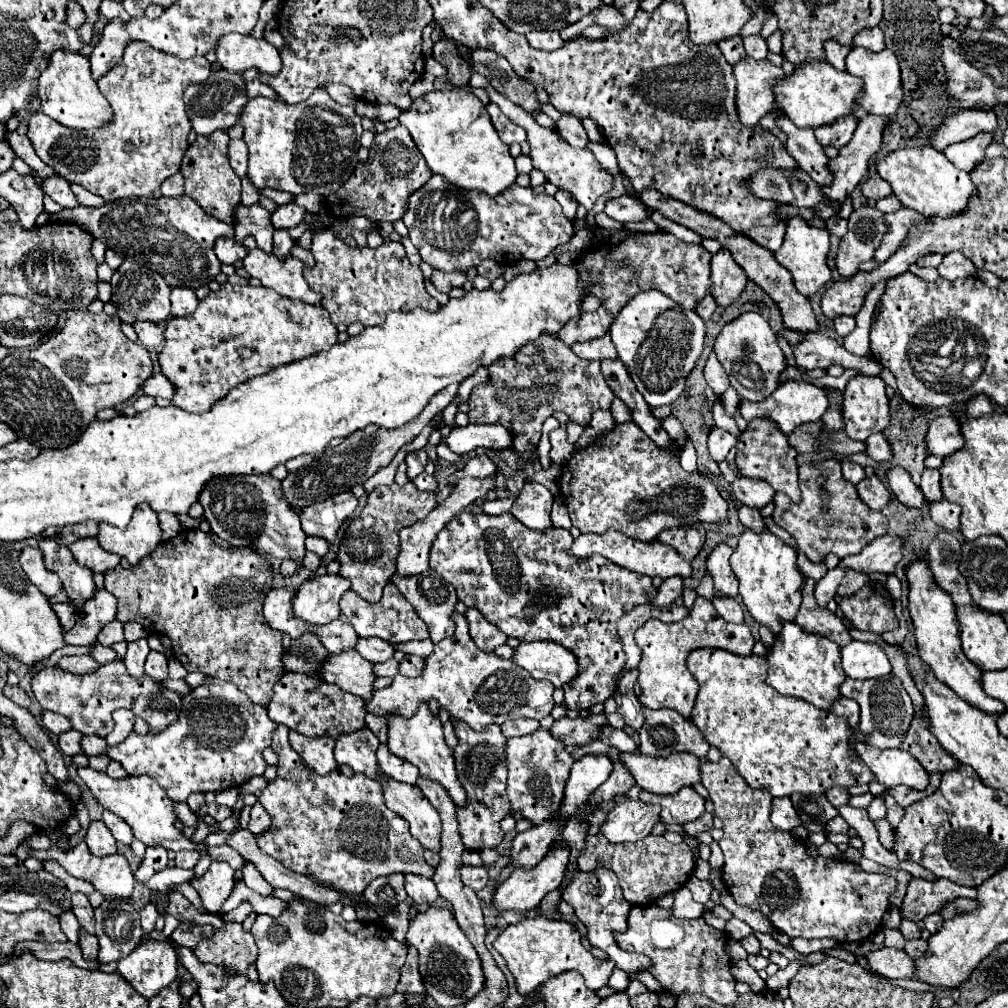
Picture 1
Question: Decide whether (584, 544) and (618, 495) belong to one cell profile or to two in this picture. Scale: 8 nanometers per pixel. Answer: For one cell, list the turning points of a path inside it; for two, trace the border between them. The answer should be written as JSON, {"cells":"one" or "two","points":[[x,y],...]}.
{"cells":"two","points":[[582,534],[602,535],[610,528],[615,528],[626,536],[641,540],[642,542],[651,542],[657,539]]}

